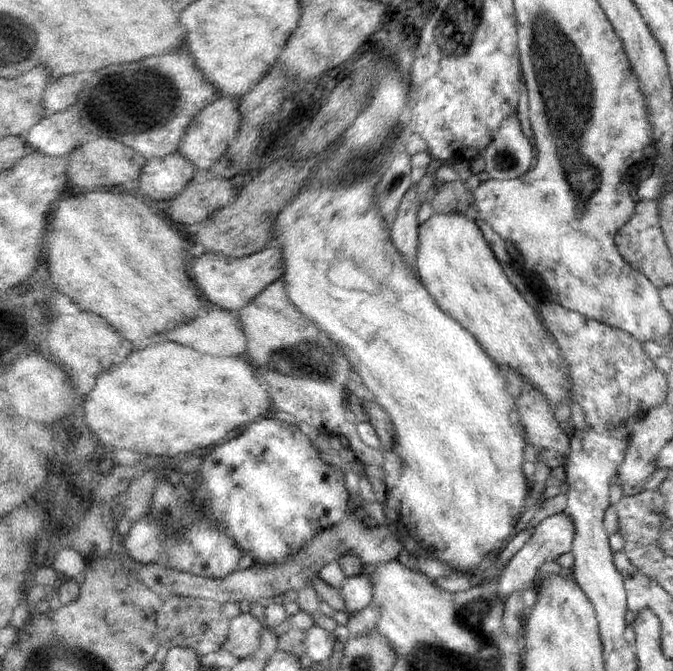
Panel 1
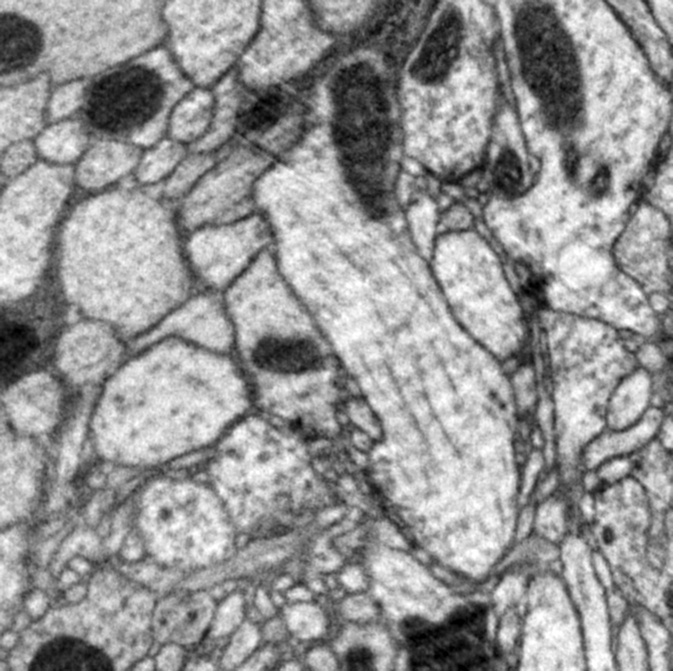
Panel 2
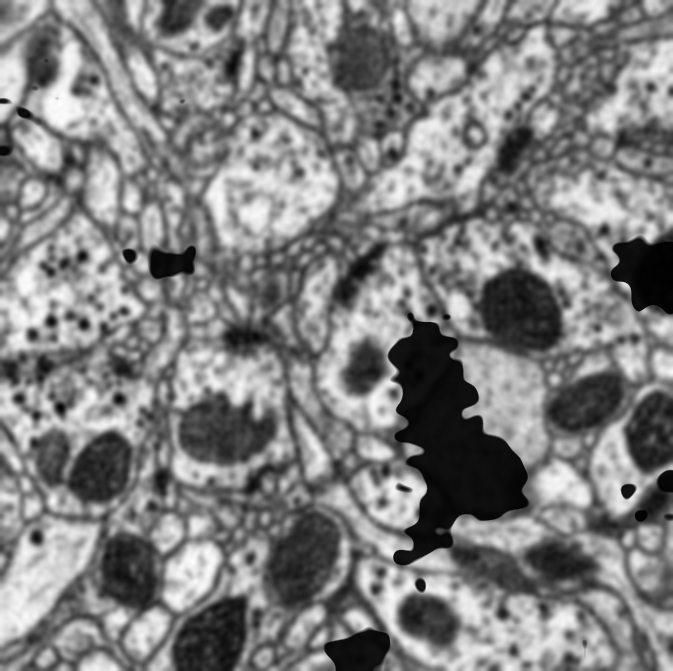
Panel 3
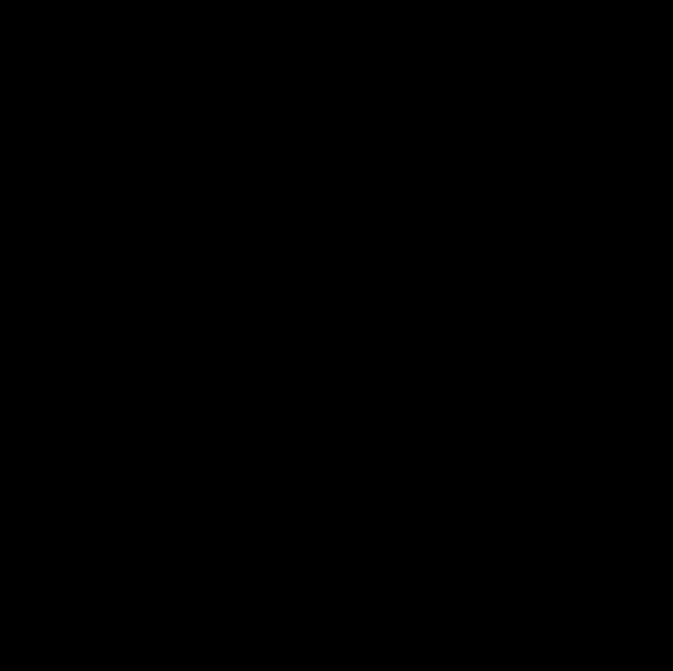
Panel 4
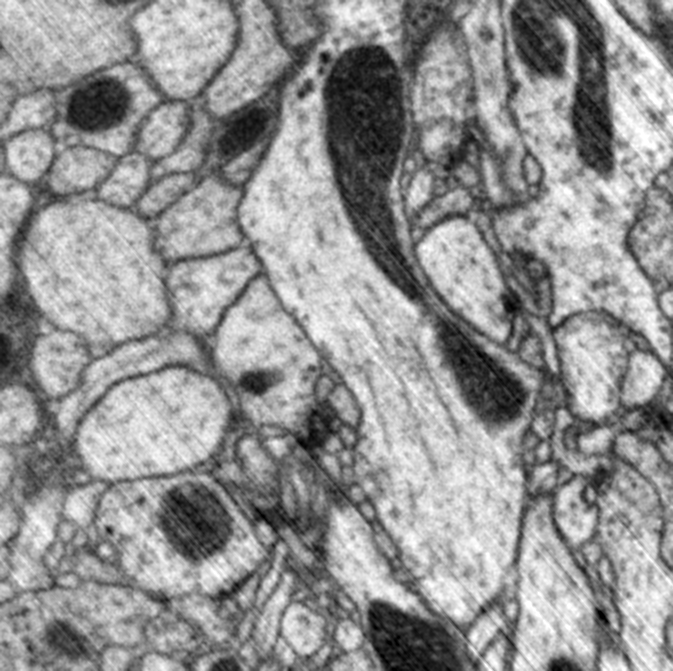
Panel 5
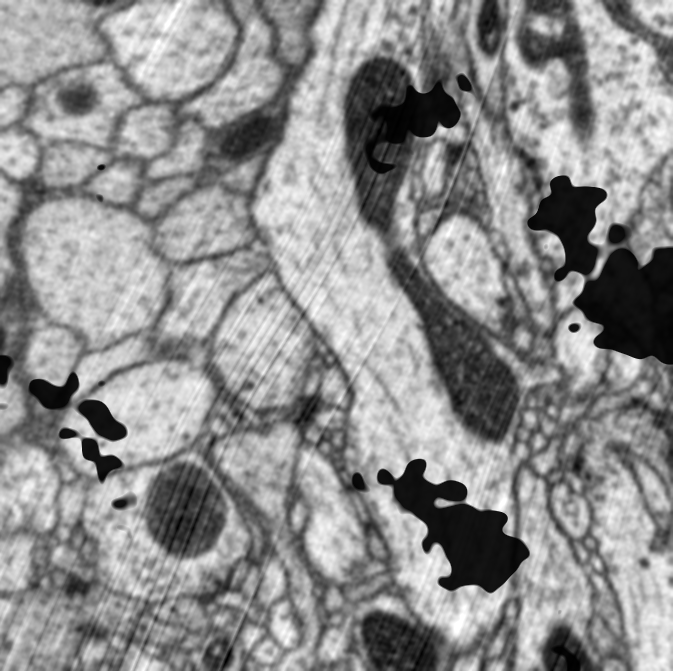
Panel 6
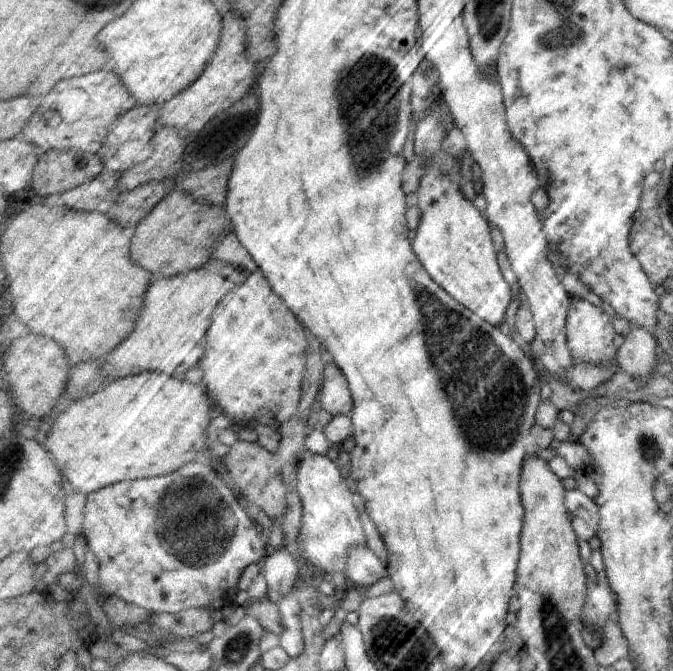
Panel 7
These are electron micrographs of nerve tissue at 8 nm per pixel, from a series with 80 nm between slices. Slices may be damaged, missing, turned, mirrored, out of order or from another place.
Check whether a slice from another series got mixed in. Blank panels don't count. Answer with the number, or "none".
3

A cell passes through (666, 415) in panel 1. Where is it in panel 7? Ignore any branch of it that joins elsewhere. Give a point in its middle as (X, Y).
(638, 355)

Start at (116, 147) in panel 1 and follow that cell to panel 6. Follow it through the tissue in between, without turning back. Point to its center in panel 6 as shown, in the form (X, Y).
(65, 166)

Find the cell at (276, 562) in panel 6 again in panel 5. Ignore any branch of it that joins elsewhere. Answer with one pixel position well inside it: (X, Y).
(266, 632)

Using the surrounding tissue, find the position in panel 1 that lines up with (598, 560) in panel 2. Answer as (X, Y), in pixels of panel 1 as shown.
(616, 552)

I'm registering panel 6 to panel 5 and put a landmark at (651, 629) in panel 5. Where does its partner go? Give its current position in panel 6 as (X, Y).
(653, 624)

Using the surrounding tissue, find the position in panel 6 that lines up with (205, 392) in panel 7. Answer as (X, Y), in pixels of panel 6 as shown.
(203, 378)

